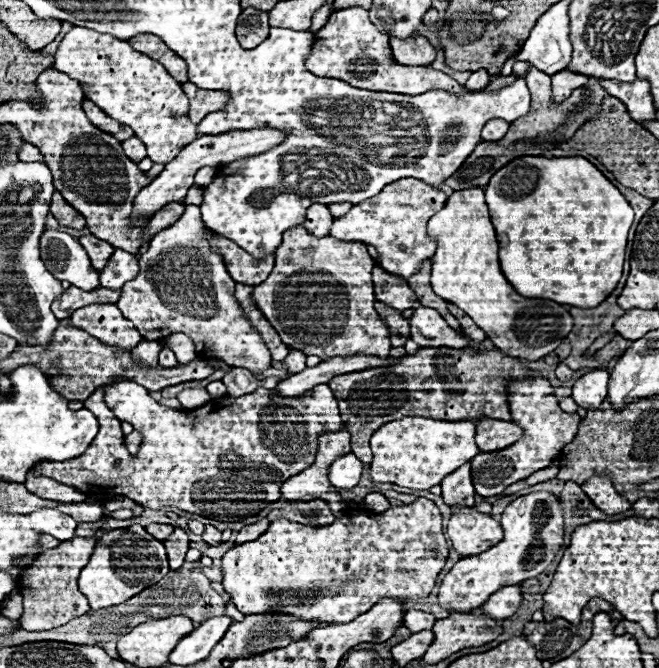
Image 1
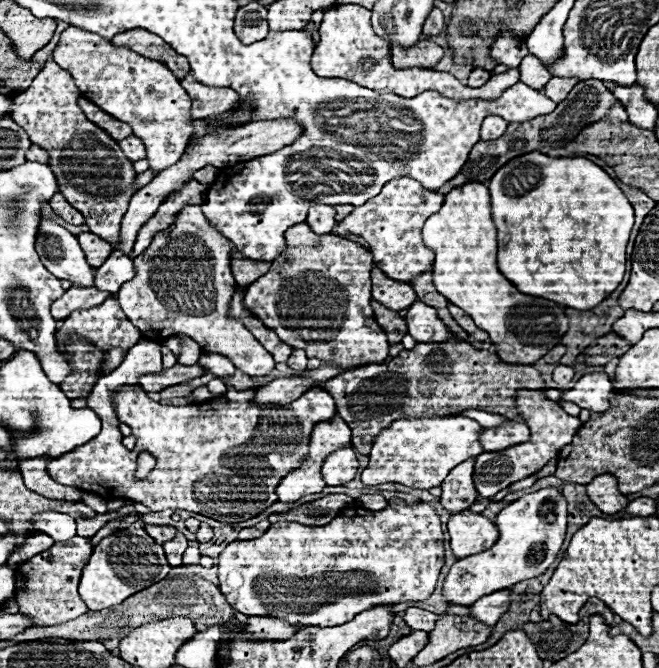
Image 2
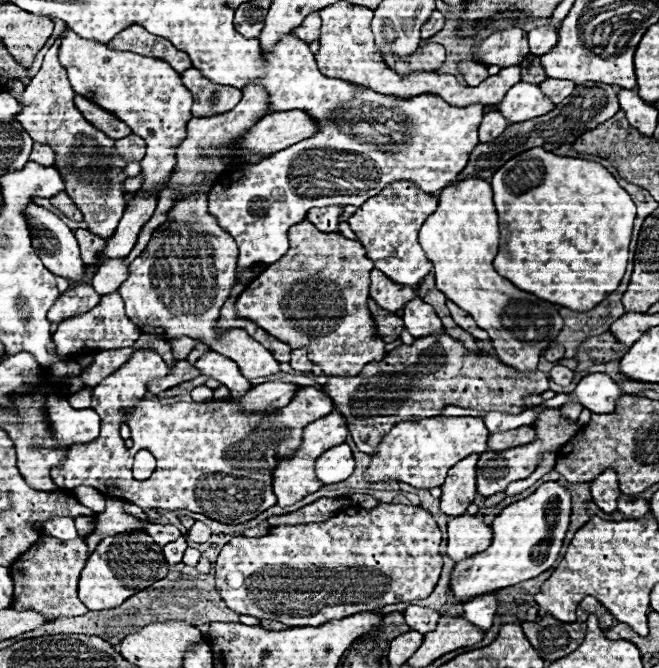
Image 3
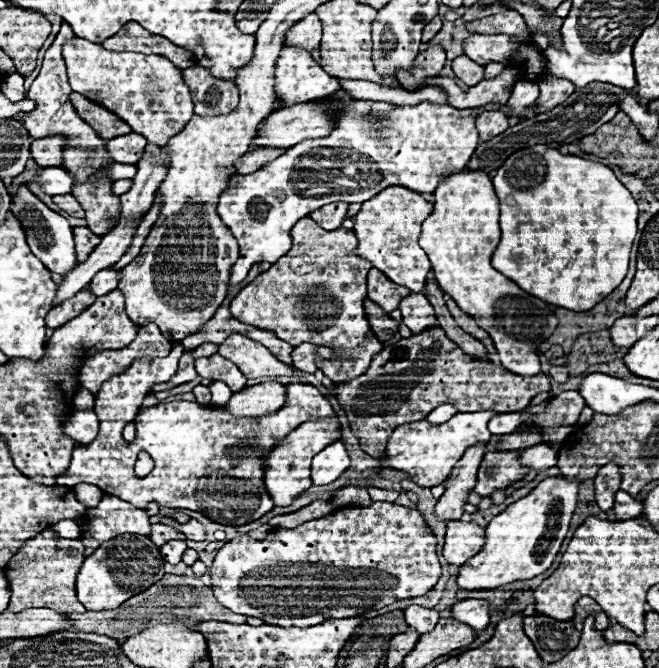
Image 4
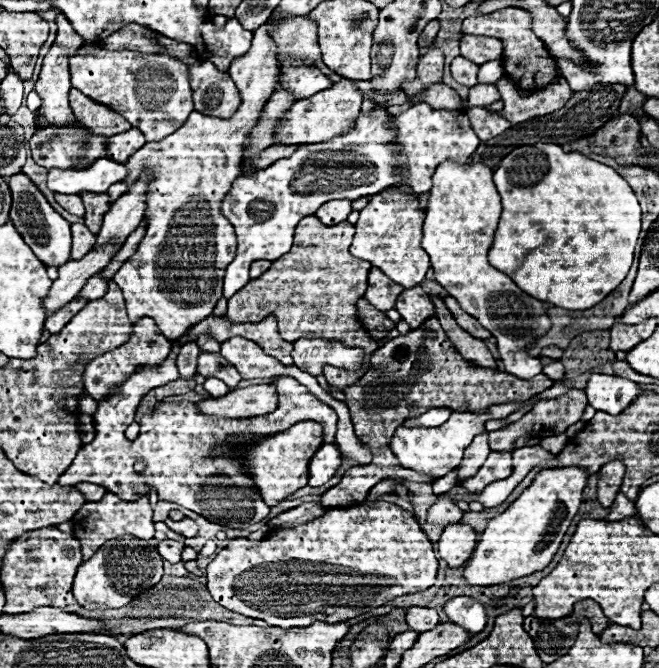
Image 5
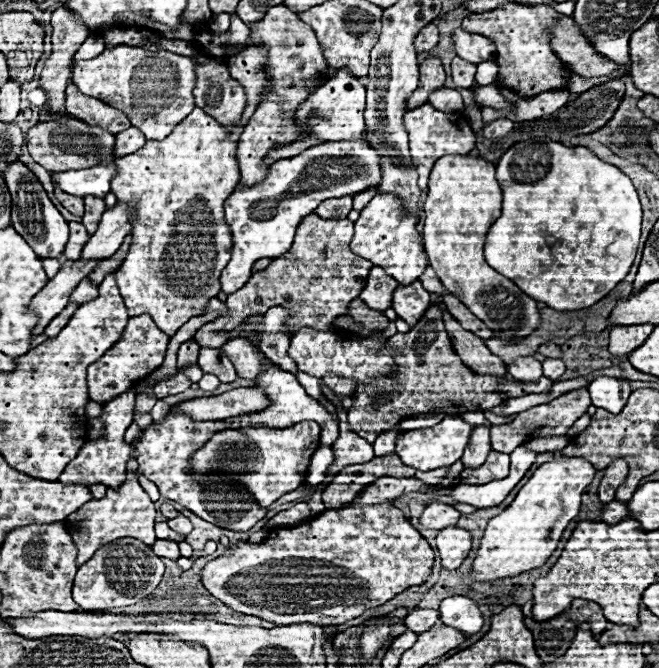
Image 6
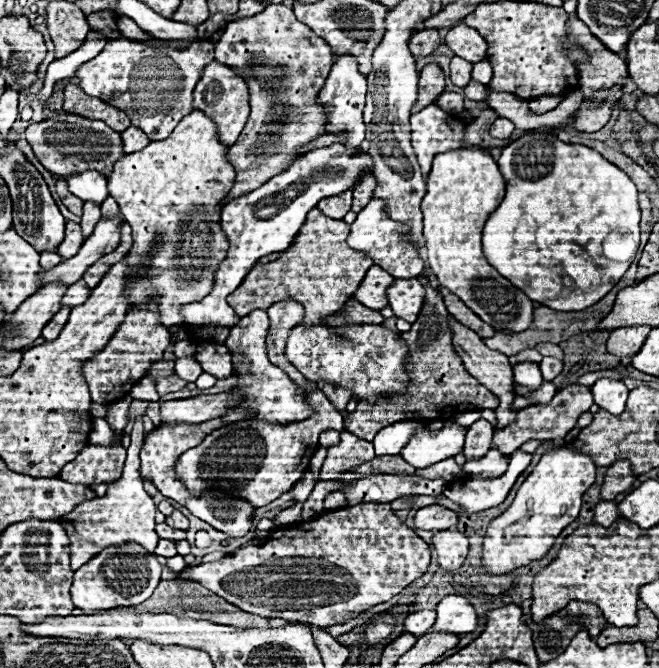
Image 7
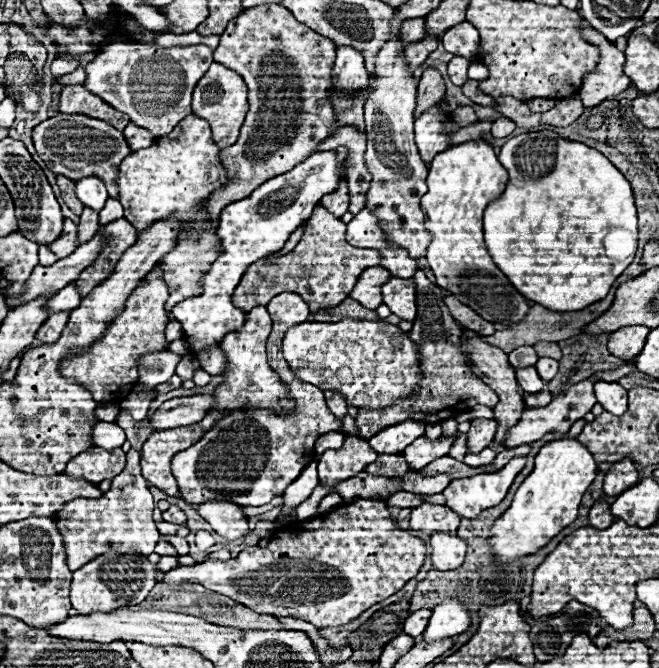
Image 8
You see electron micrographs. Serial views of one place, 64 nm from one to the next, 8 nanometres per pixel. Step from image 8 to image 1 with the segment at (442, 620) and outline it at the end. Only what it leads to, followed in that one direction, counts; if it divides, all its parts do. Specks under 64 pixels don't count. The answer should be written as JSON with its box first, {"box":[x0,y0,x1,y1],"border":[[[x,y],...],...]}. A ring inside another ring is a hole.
{"box":[482,584,522,620],"border":[[[520,584],[506,586],[488,598],[488,602],[482,606],[482,612],[496,620],[506,620],[520,608],[520,604],[522,604]]]}

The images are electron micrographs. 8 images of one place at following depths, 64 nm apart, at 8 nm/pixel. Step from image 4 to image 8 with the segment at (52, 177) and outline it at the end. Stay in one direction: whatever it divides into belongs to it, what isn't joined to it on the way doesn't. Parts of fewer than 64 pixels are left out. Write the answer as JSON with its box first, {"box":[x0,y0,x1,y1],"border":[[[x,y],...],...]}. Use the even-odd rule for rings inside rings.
{"box":[74,176,108,212],"border":[[[96,176],[82,178],[76,182],[74,188],[76,188],[76,196],[82,200],[82,204],[86,204],[98,212],[104,208],[108,192],[106,192],[106,186],[100,178],[96,178]]]}

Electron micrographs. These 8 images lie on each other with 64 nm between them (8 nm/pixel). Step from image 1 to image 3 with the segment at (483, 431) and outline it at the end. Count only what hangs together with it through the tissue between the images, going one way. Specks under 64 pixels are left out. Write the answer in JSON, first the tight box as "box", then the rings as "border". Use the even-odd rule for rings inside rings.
{"box":[488,426,536,452],"border":[[[520,426],[514,430],[506,430],[506,432],[492,432],[488,436],[488,450],[498,452],[498,450],[524,446],[524,444],[532,442],[534,436],[536,436],[536,432],[532,426]]]}

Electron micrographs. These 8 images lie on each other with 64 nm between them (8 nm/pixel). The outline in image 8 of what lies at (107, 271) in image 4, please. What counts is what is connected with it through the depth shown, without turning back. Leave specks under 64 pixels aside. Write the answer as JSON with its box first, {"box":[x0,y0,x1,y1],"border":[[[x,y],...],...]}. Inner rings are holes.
{"box":[48,284,82,312],"border":[[[68,284],[66,288],[62,288],[60,292],[54,294],[54,298],[48,302],[48,310],[50,312],[60,312],[60,310],[72,312],[76,306],[80,306],[80,302],[82,302],[82,296],[80,296],[76,284]]]}

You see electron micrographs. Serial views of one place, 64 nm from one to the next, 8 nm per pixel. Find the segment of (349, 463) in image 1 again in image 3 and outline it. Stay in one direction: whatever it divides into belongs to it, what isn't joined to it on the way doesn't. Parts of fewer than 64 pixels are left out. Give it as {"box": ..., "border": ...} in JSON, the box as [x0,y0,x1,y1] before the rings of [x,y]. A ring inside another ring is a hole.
{"box":[316,444,354,484],"border":[[[340,444],[322,454],[316,462],[316,476],[322,484],[338,484],[352,476],[354,456],[348,444]]]}

